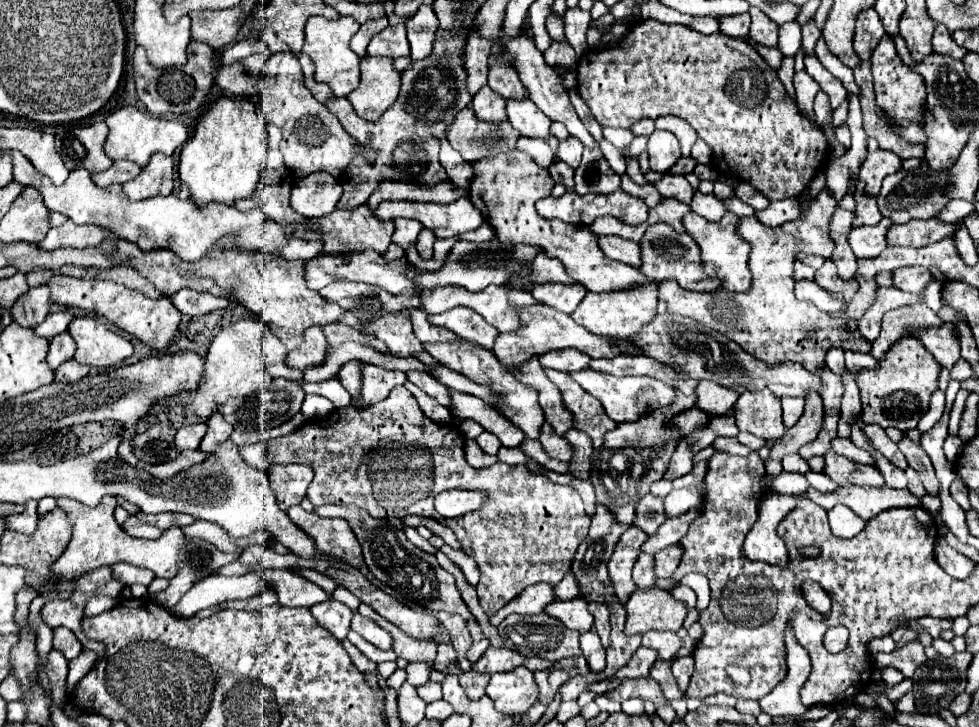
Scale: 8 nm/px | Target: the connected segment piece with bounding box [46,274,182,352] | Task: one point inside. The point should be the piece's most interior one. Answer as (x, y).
(155, 322)

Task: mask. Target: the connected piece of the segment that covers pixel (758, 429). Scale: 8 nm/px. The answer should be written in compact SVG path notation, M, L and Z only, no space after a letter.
M768 388L760 392L742 392L734 412L740 430L752 432L764 440L778 440L786 432L780 398L772 396Z

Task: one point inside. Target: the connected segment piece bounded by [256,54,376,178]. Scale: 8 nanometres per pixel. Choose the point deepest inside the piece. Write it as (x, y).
(314, 140)

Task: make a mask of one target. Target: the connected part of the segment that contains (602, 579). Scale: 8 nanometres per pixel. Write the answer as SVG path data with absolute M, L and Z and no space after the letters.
M596 504L596 514L592 516L592 524L590 524L590 532L586 536L586 540L580 544L576 556L574 556L574 564L572 564L572 572L576 574L576 580L580 584L580 590L582 590L582 596L584 598L592 598L594 594L594 584L600 582L602 584L602 596L604 598L610 598L614 592L610 588L610 580L608 580L608 570L606 570L606 564L610 560L610 554L614 552L614 546L618 544L620 536L628 530L626 524L618 524L614 518L612 518L612 512L608 512L606 506L602 504Z

